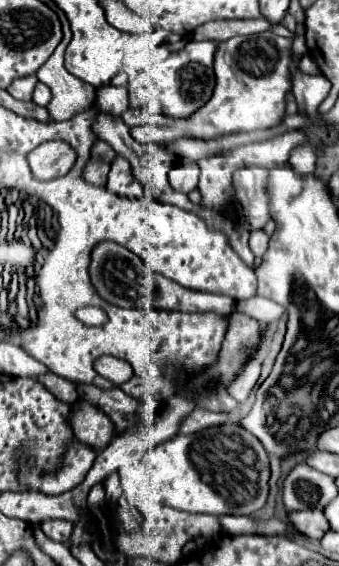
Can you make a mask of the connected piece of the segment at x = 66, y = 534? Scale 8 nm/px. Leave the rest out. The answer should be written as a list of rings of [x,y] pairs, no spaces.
[[[44,521],[44,523],[40,523],[40,529],[44,531],[44,535],[52,541],[58,541],[58,543],[66,543],[70,539],[72,527],[74,527],[74,523],[70,523],[70,521]]]

